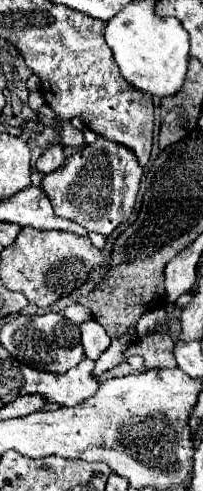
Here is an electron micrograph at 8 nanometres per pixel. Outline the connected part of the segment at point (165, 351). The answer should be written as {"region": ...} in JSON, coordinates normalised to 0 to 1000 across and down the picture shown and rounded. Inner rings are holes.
{"region":[[[724,680],[685,684],[685,692],[645,697],[635,717],[616,725],[685,721],[714,733],[714,754],[773,754],[773,749],[862,749],[862,725],[852,725],[852,688],[793,684],[793,680]]]}

